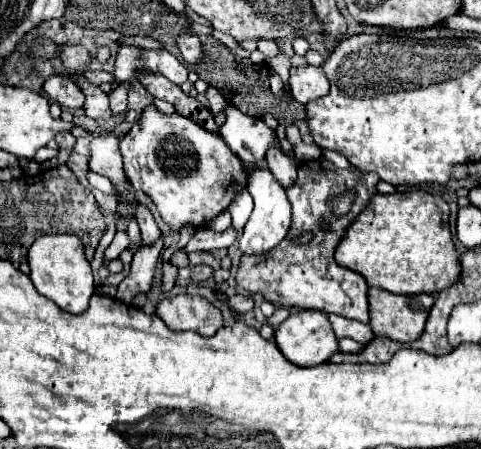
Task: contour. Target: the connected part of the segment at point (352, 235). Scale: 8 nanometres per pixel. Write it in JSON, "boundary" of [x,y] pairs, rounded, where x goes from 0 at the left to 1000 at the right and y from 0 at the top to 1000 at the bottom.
{"boundary":[[[877,423],[773,437],[699,552],[699,584],[753,610],[765,637],[815,655],[923,646],[936,628],[952,628],[952,561],[931,503],[931,454]]]}

